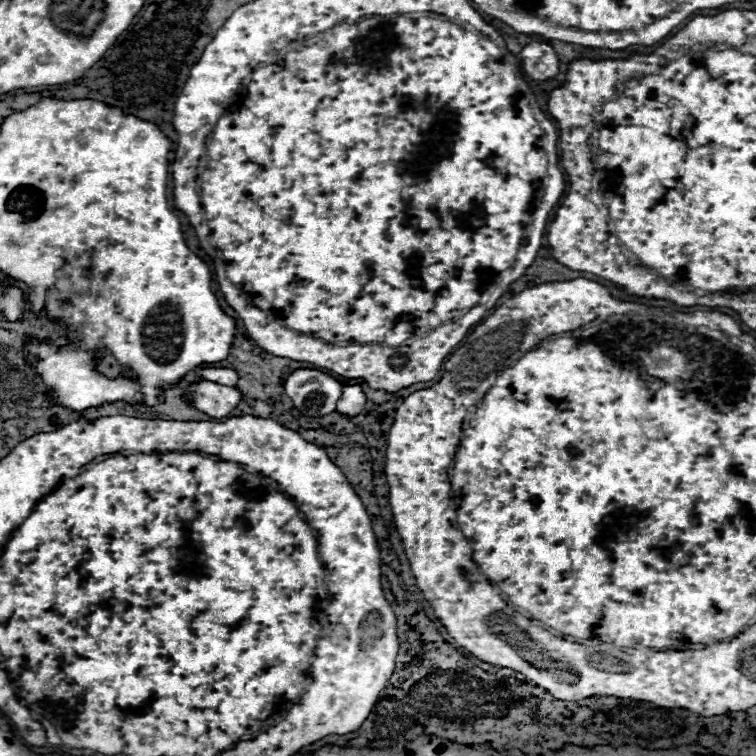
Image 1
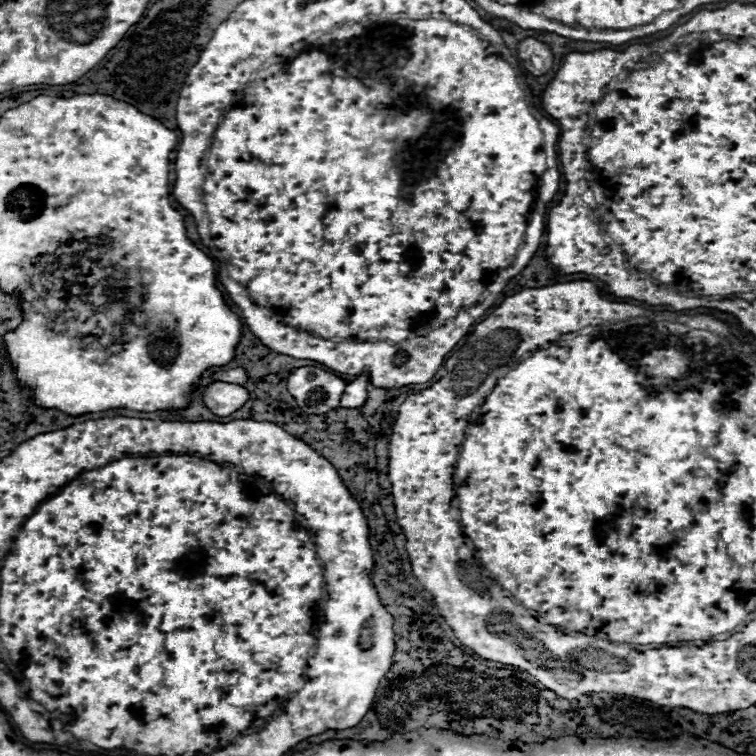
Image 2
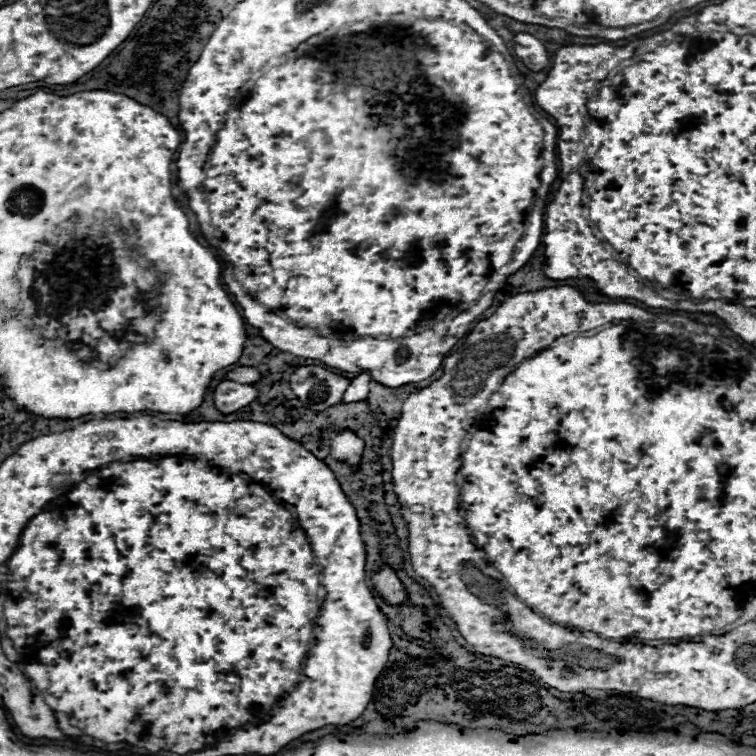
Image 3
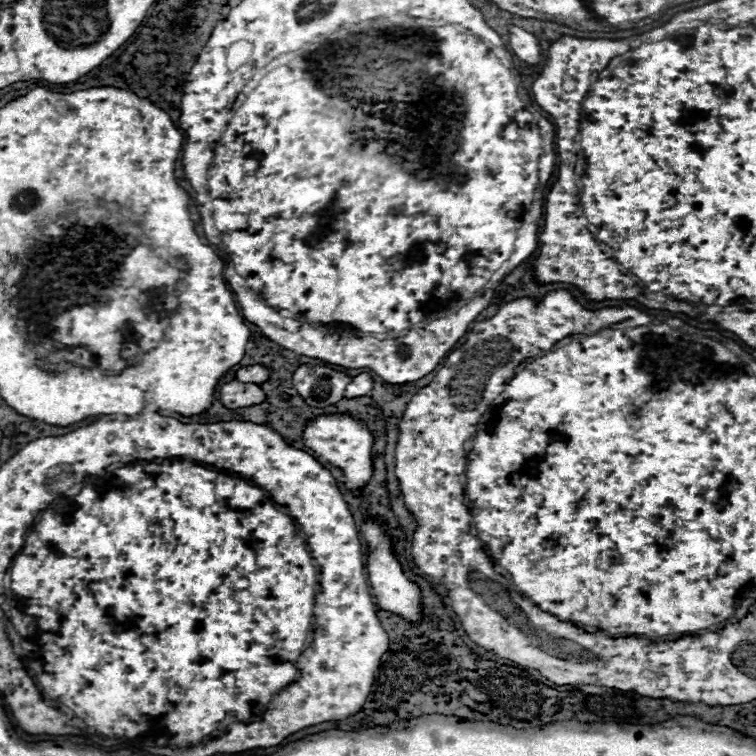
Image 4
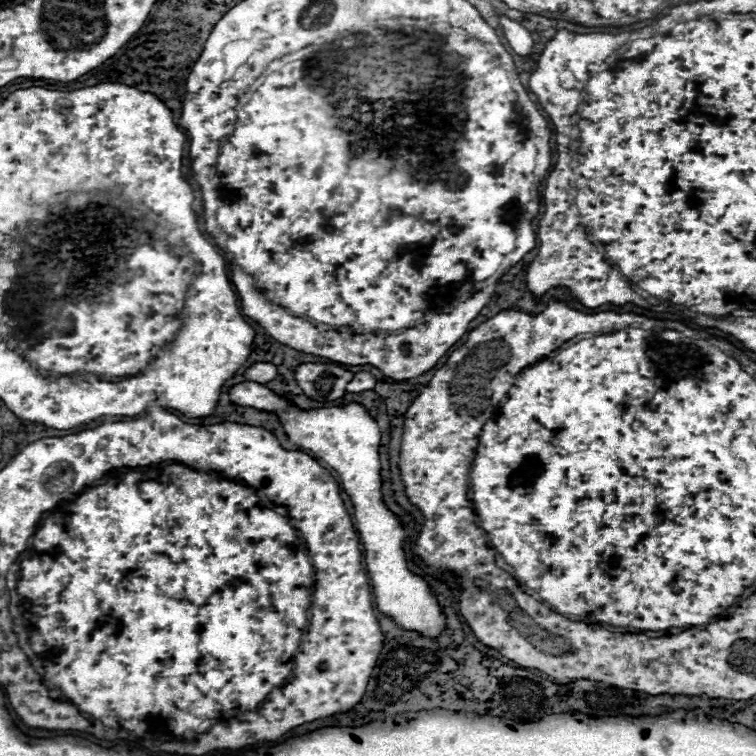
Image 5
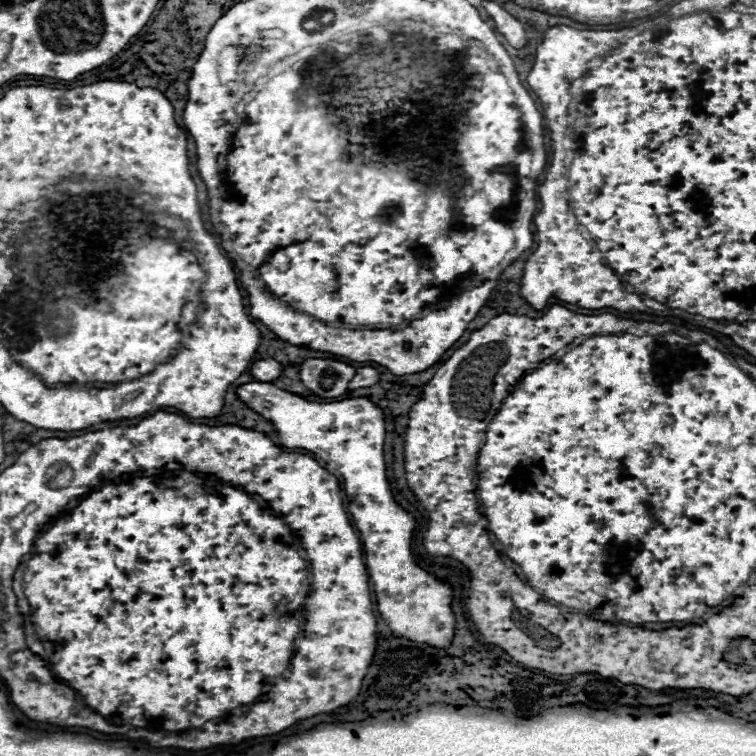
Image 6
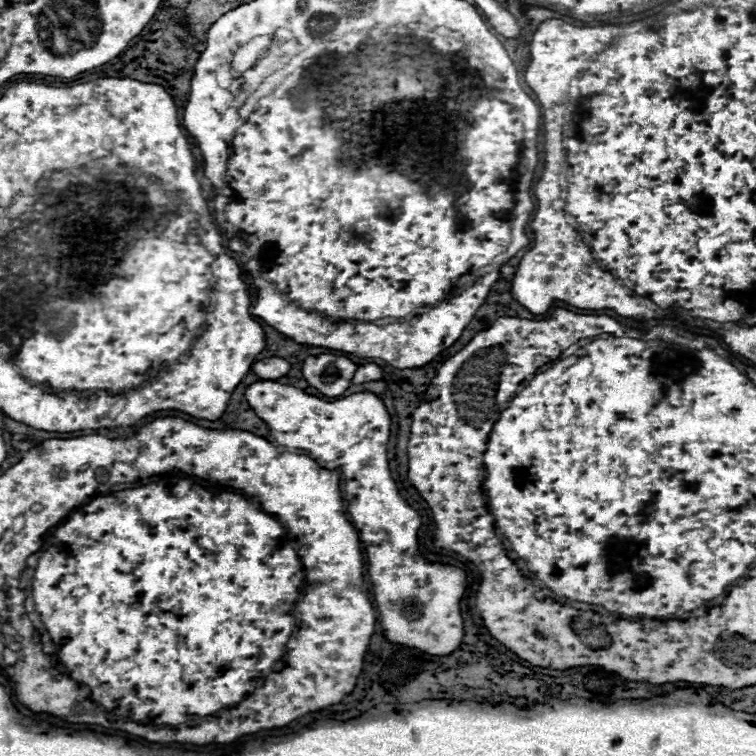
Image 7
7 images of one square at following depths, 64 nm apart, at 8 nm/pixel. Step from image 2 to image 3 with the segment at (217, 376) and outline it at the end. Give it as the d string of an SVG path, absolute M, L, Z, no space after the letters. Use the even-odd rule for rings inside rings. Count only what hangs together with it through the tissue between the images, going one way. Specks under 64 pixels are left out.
M240 366L240 368L226 374L226 380L234 380L238 384L254 384L258 378L260 378L258 370L248 368L248 366Z

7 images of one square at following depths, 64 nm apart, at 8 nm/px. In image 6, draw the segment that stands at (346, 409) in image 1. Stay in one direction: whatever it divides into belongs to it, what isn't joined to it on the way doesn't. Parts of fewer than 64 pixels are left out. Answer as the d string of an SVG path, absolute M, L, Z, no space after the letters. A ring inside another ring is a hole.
M366 366L366 368L360 368L356 372L356 376L352 378L352 382L348 384L348 390L368 388L368 386L374 386L374 384L378 384L378 372L376 372L376 368Z

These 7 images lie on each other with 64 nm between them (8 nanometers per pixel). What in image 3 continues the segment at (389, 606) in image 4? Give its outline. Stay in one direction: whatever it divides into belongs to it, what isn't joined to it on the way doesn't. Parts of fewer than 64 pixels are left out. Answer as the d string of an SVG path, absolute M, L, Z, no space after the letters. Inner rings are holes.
M382 566L380 572L376 572L372 576L372 582L376 586L376 590L390 602L390 604L398 604L406 598L404 590L402 590L402 584L400 580L396 578L396 572L390 568L390 566Z

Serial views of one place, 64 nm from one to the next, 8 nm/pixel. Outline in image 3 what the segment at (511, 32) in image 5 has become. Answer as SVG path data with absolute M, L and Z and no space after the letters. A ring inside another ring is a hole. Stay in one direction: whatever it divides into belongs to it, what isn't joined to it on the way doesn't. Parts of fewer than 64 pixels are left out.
M516 34L514 40L512 40L512 50L514 54L522 60L522 64L526 68L530 68L532 72L540 72L546 68L546 64L550 62L550 54L548 50L544 48L544 44L534 38L532 34Z

